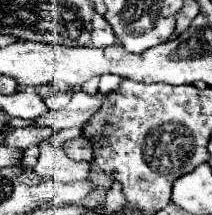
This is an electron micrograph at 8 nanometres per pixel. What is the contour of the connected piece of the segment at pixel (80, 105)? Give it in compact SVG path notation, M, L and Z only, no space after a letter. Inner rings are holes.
M76 92L76 96L72 96L72 100L66 108L58 110L58 112L48 112L46 116L32 120L32 126L44 126L44 128L52 128L52 130L84 126L86 120L100 108L100 100L102 100L102 94L92 98L84 92Z

